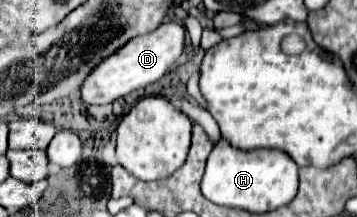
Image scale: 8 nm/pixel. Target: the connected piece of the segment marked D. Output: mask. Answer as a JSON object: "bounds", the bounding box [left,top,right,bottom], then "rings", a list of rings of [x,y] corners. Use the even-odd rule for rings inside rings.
{"bounds":[80,21,184,105],"rings":[[[174,21],[162,23],[158,29],[130,39],[126,45],[122,45],[122,49],[118,49],[118,53],[106,57],[106,61],[100,61],[90,71],[90,77],[86,77],[86,81],[82,83],[80,99],[86,105],[108,105],[118,97],[124,97],[136,89],[144,89],[146,85],[158,81],[176,63],[182,51],[184,51],[184,27]]]}

